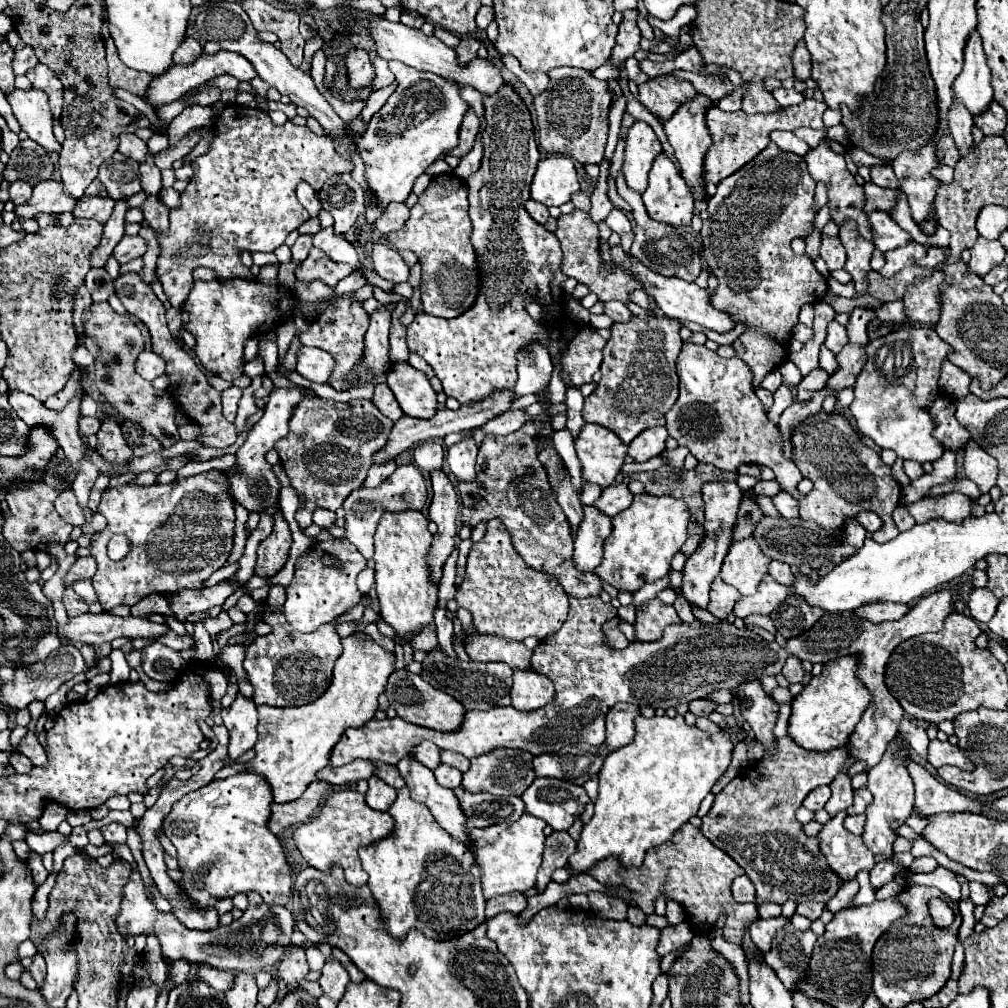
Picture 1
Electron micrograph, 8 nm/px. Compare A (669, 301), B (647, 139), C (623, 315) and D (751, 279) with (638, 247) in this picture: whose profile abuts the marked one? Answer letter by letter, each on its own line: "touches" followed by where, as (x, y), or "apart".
A: touches (660, 273)
B: touches (627, 184)
C: apart
D: touches (701, 252)

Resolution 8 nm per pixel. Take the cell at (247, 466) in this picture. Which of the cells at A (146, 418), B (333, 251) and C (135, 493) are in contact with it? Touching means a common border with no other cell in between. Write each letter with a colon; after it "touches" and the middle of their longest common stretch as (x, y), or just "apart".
A: apart
B: apart
C: touches (231, 493)

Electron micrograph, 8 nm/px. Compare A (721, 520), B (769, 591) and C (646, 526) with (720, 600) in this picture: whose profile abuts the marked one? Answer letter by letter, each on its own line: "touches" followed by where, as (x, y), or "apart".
A: touches (710, 591)
B: touches (735, 603)
C: apart

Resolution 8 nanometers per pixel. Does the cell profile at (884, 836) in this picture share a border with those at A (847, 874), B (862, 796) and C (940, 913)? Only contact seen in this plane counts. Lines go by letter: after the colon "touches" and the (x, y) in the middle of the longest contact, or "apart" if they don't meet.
A: touches (865, 845)
B: touches (871, 800)
C: apart

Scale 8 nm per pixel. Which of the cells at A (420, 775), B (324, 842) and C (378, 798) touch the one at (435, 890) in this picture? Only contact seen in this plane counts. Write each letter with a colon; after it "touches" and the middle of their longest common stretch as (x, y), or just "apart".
A: touches (436, 820)
B: touches (372, 843)
C: touches (393, 801)

